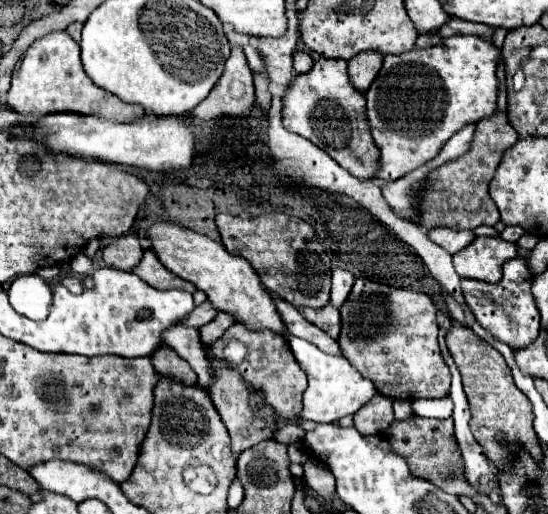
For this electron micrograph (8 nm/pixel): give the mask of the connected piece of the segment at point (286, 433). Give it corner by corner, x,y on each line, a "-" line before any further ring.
287,423
282,425
278,432
274,435
274,440
282,444
290,444
292,442
301,441
305,436
305,430
302,429
298,424

